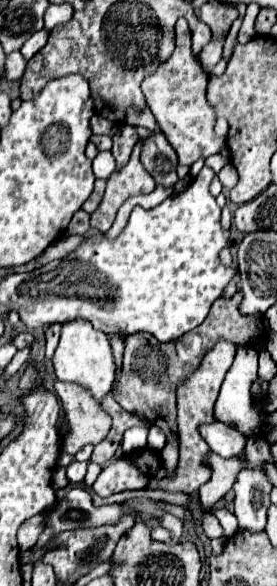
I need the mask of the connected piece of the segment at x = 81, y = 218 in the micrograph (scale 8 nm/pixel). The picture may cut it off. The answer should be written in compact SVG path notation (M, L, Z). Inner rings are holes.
M83 209L77 211L77 215L73 215L73 219L71 219L69 227L67 227L67 233L69 235L87 235L91 231L89 219L91 219L89 213L85 213Z

